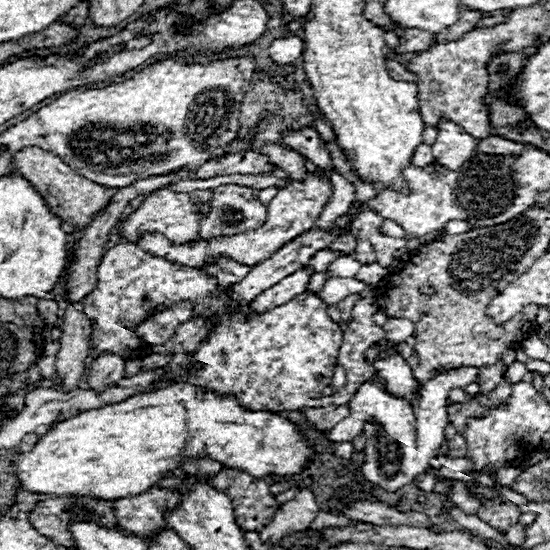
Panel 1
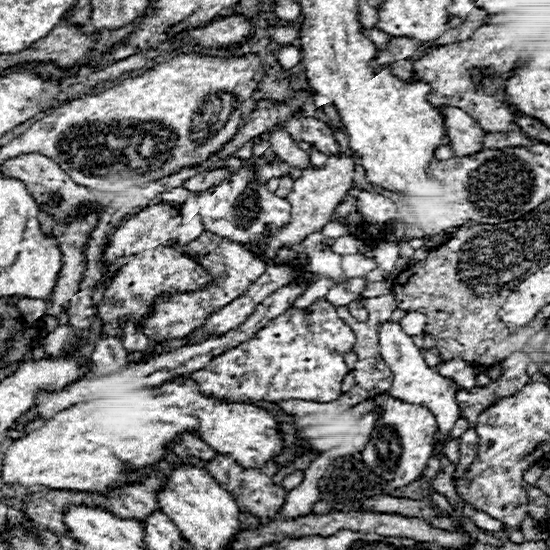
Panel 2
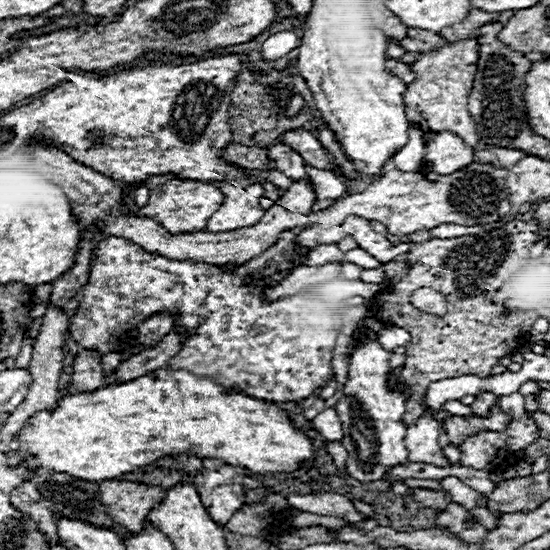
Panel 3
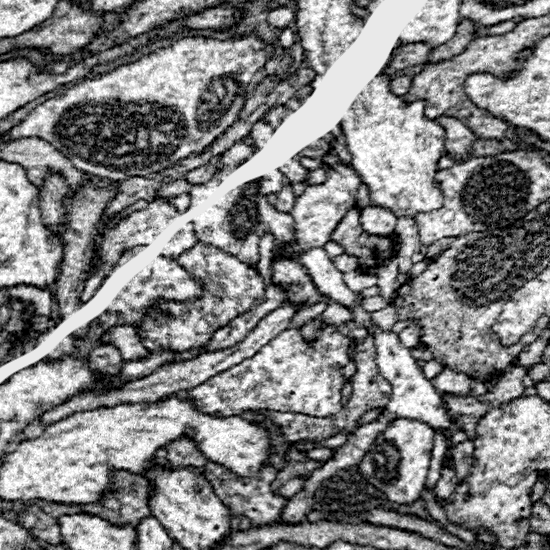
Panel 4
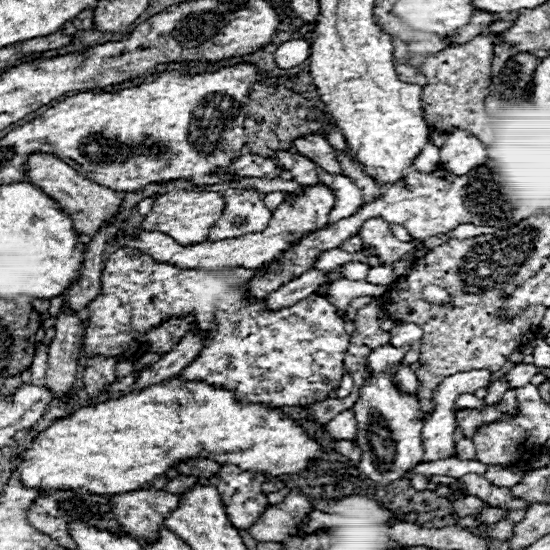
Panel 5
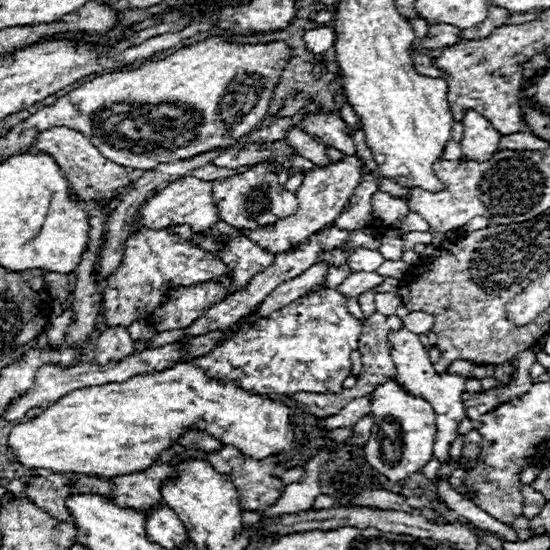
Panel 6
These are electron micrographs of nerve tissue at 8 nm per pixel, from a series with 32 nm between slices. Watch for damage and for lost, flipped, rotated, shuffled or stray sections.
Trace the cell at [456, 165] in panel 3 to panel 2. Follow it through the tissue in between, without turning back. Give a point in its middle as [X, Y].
[465, 137]

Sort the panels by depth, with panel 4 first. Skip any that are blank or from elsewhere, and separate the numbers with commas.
4, 2, 6, 1, 5, 3

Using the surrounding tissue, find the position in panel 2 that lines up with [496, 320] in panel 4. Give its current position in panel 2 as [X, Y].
[500, 310]

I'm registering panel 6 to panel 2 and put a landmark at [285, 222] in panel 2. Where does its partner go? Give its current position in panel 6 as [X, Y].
[295, 215]

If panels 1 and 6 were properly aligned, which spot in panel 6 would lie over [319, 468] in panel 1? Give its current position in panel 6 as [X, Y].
[322, 453]

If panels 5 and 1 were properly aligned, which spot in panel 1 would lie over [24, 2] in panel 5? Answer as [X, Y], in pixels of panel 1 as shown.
[17, 0]

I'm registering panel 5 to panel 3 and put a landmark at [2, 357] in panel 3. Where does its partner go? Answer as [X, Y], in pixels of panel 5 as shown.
[15, 374]

